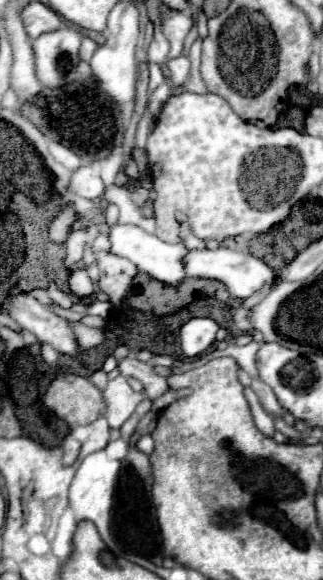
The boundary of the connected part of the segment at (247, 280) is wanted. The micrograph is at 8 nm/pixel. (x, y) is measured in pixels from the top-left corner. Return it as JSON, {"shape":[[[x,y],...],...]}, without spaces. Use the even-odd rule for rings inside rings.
{"shape":[[[217,248],[217,250],[191,250],[189,252],[189,262],[185,272],[191,278],[211,278],[211,280],[219,280],[227,286],[229,294],[235,298],[249,298],[255,292],[259,292],[263,286],[273,284],[275,274],[273,270],[259,258],[255,258],[249,252],[237,252],[237,250],[229,250],[229,248]]]}

